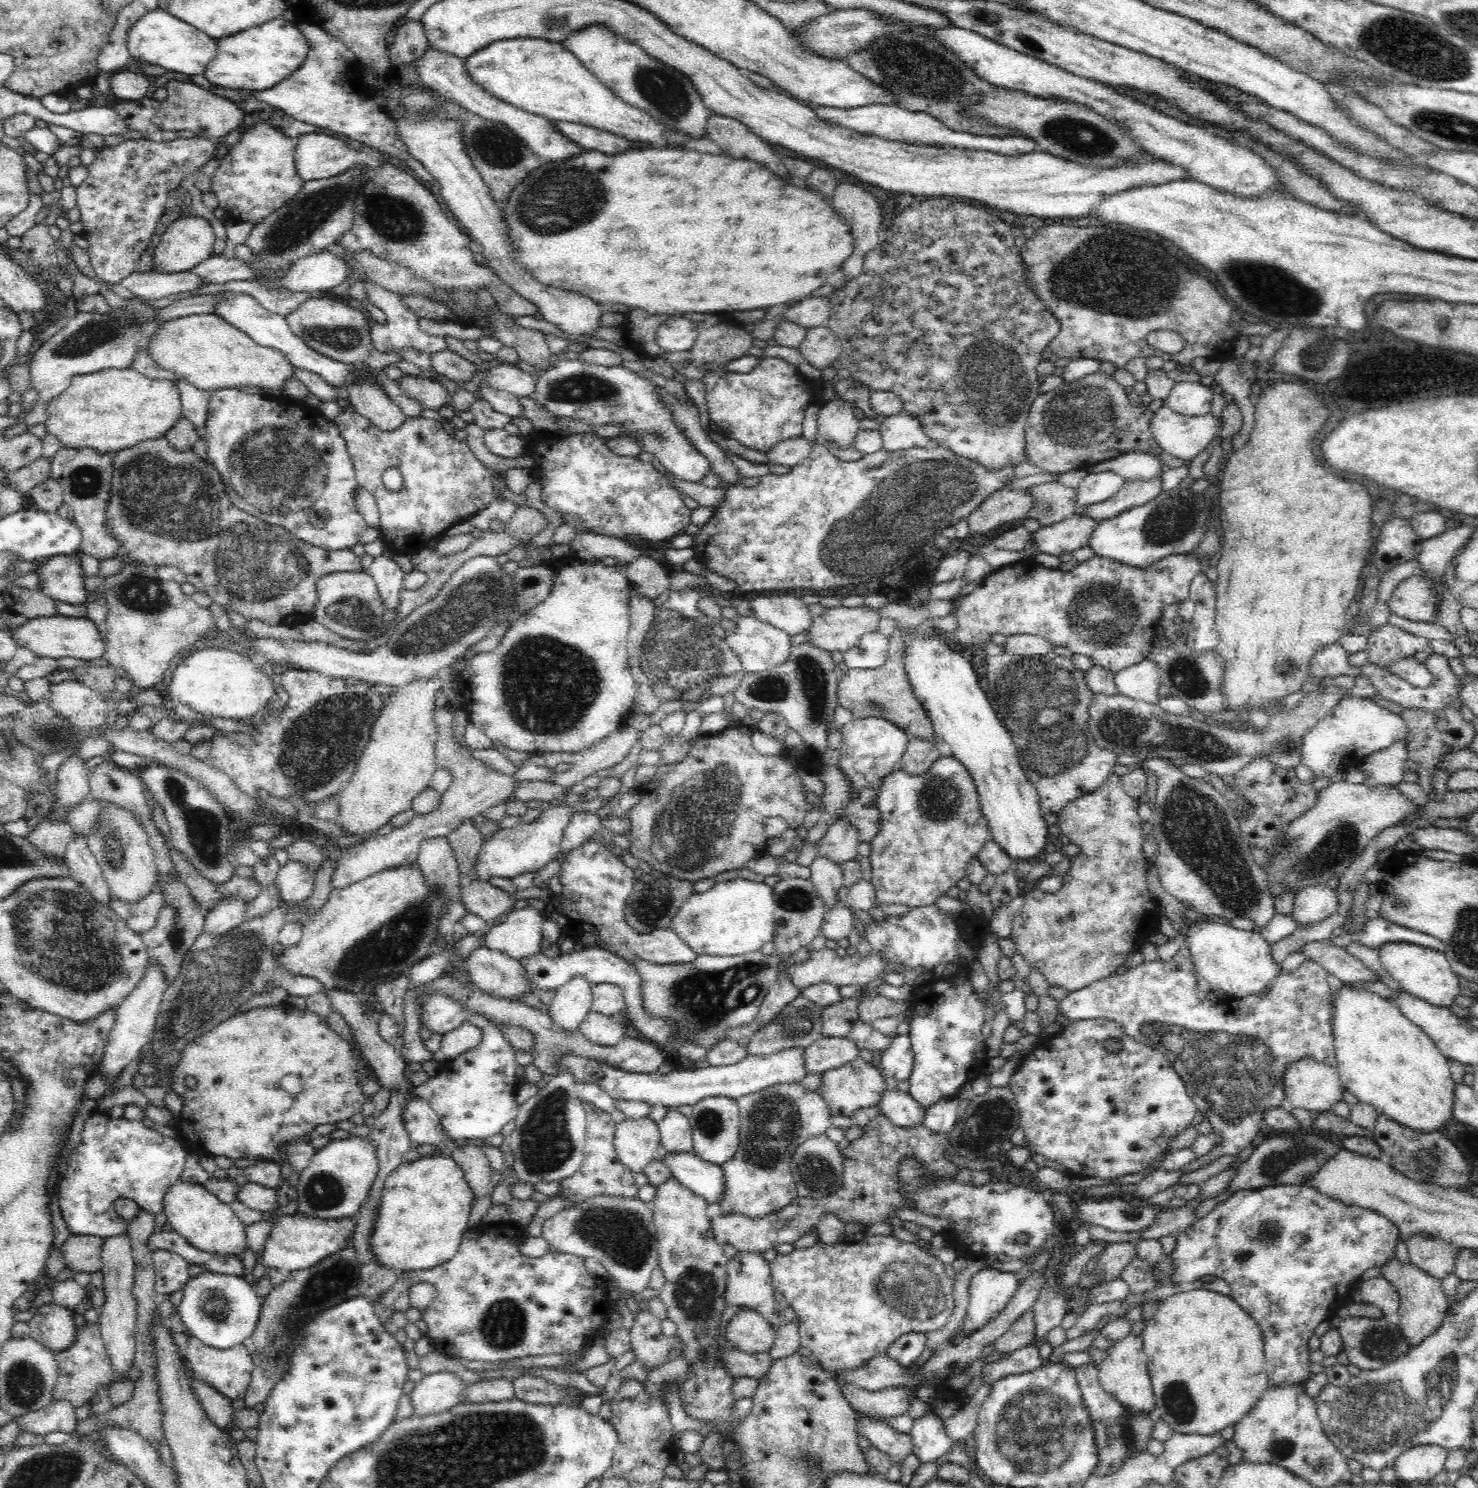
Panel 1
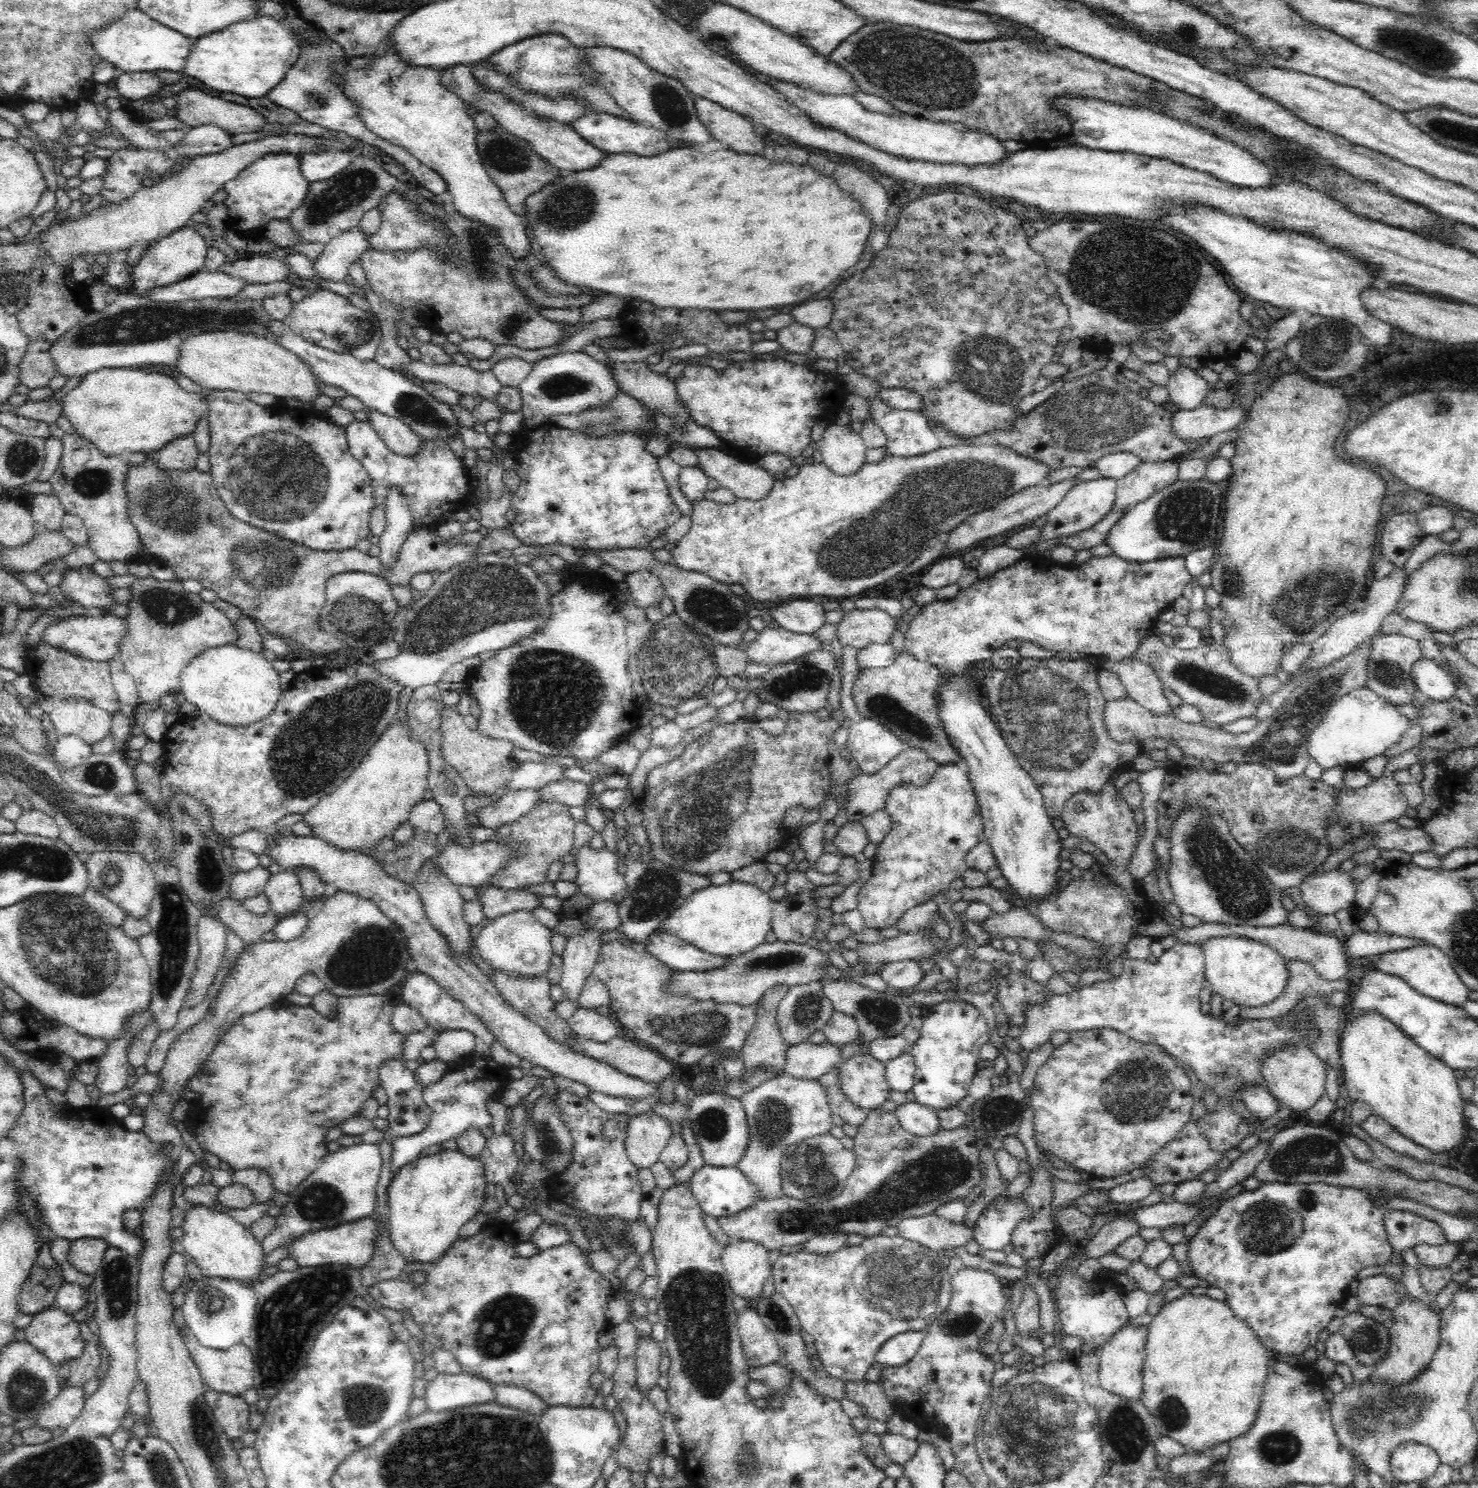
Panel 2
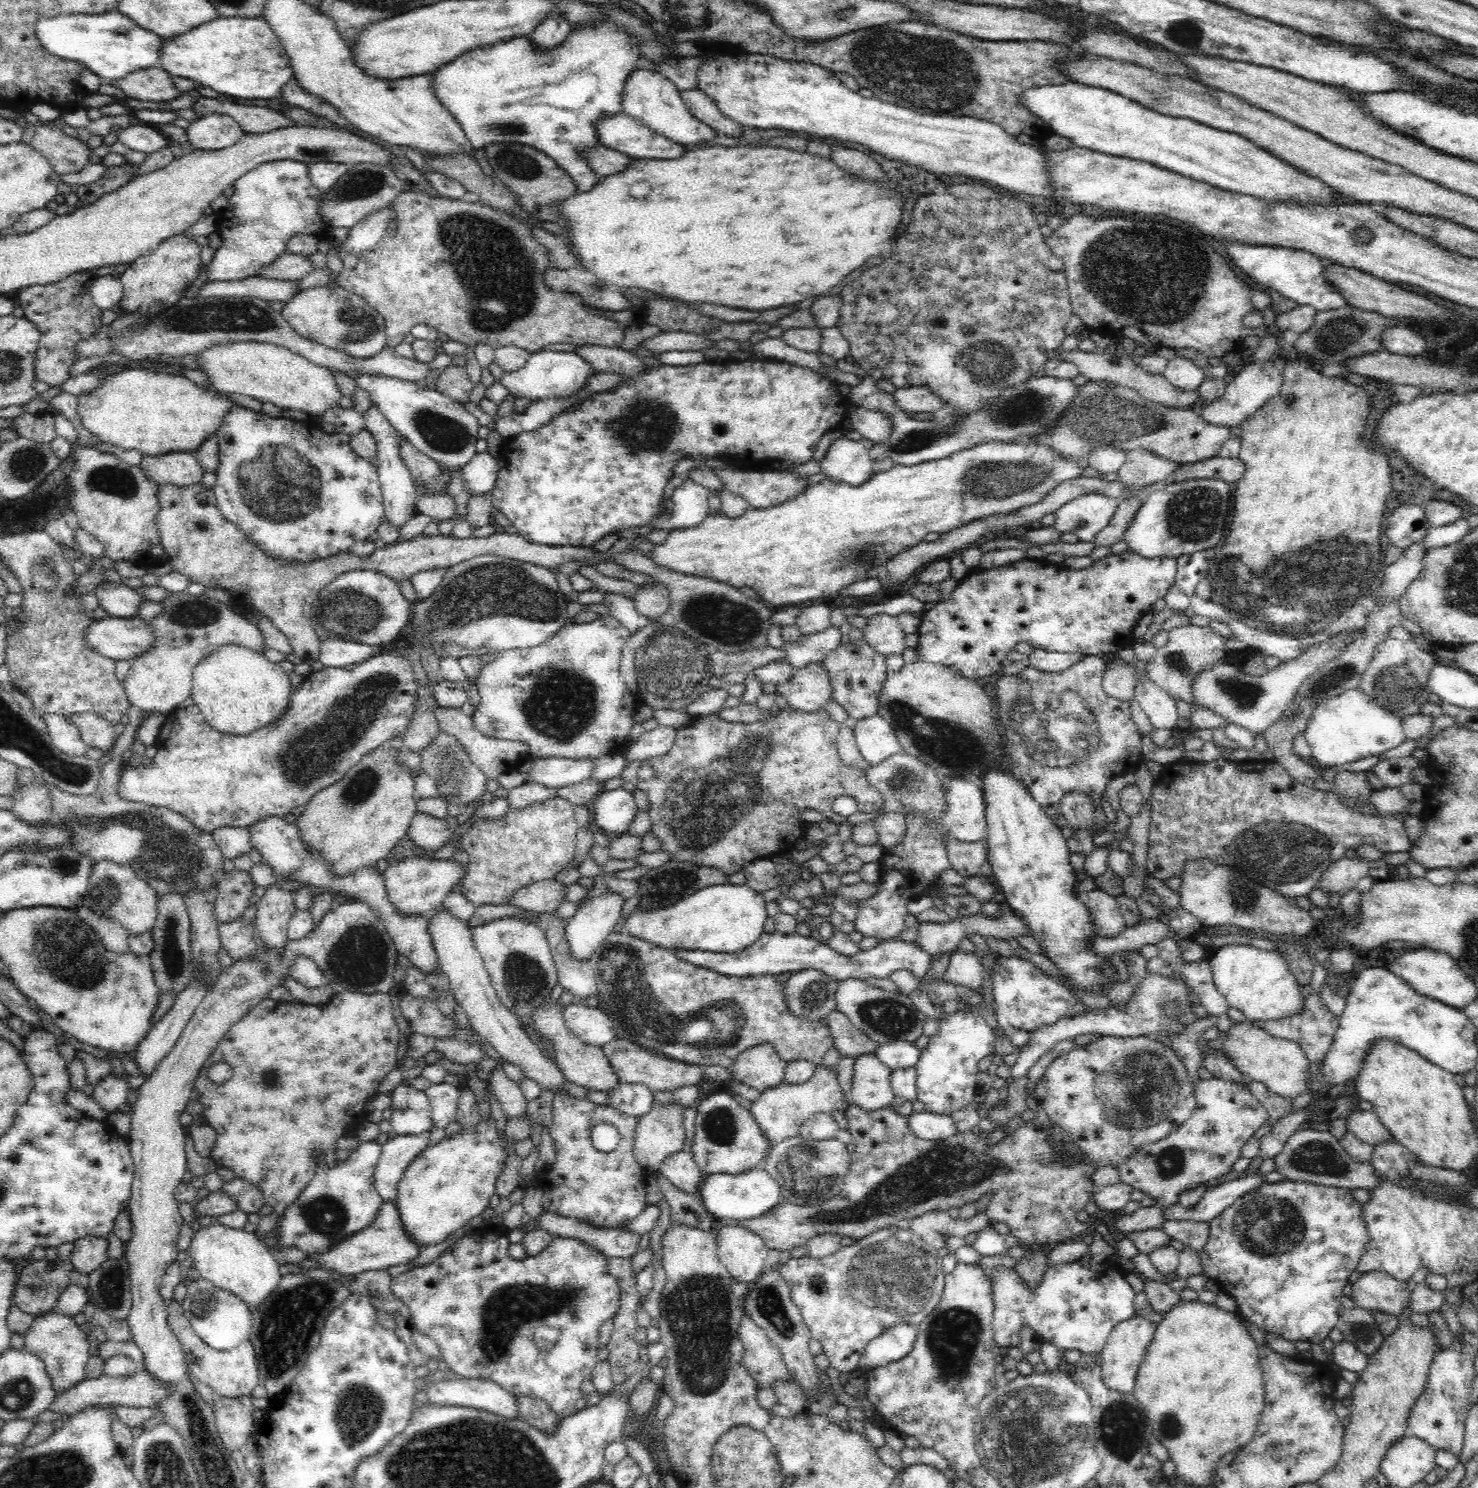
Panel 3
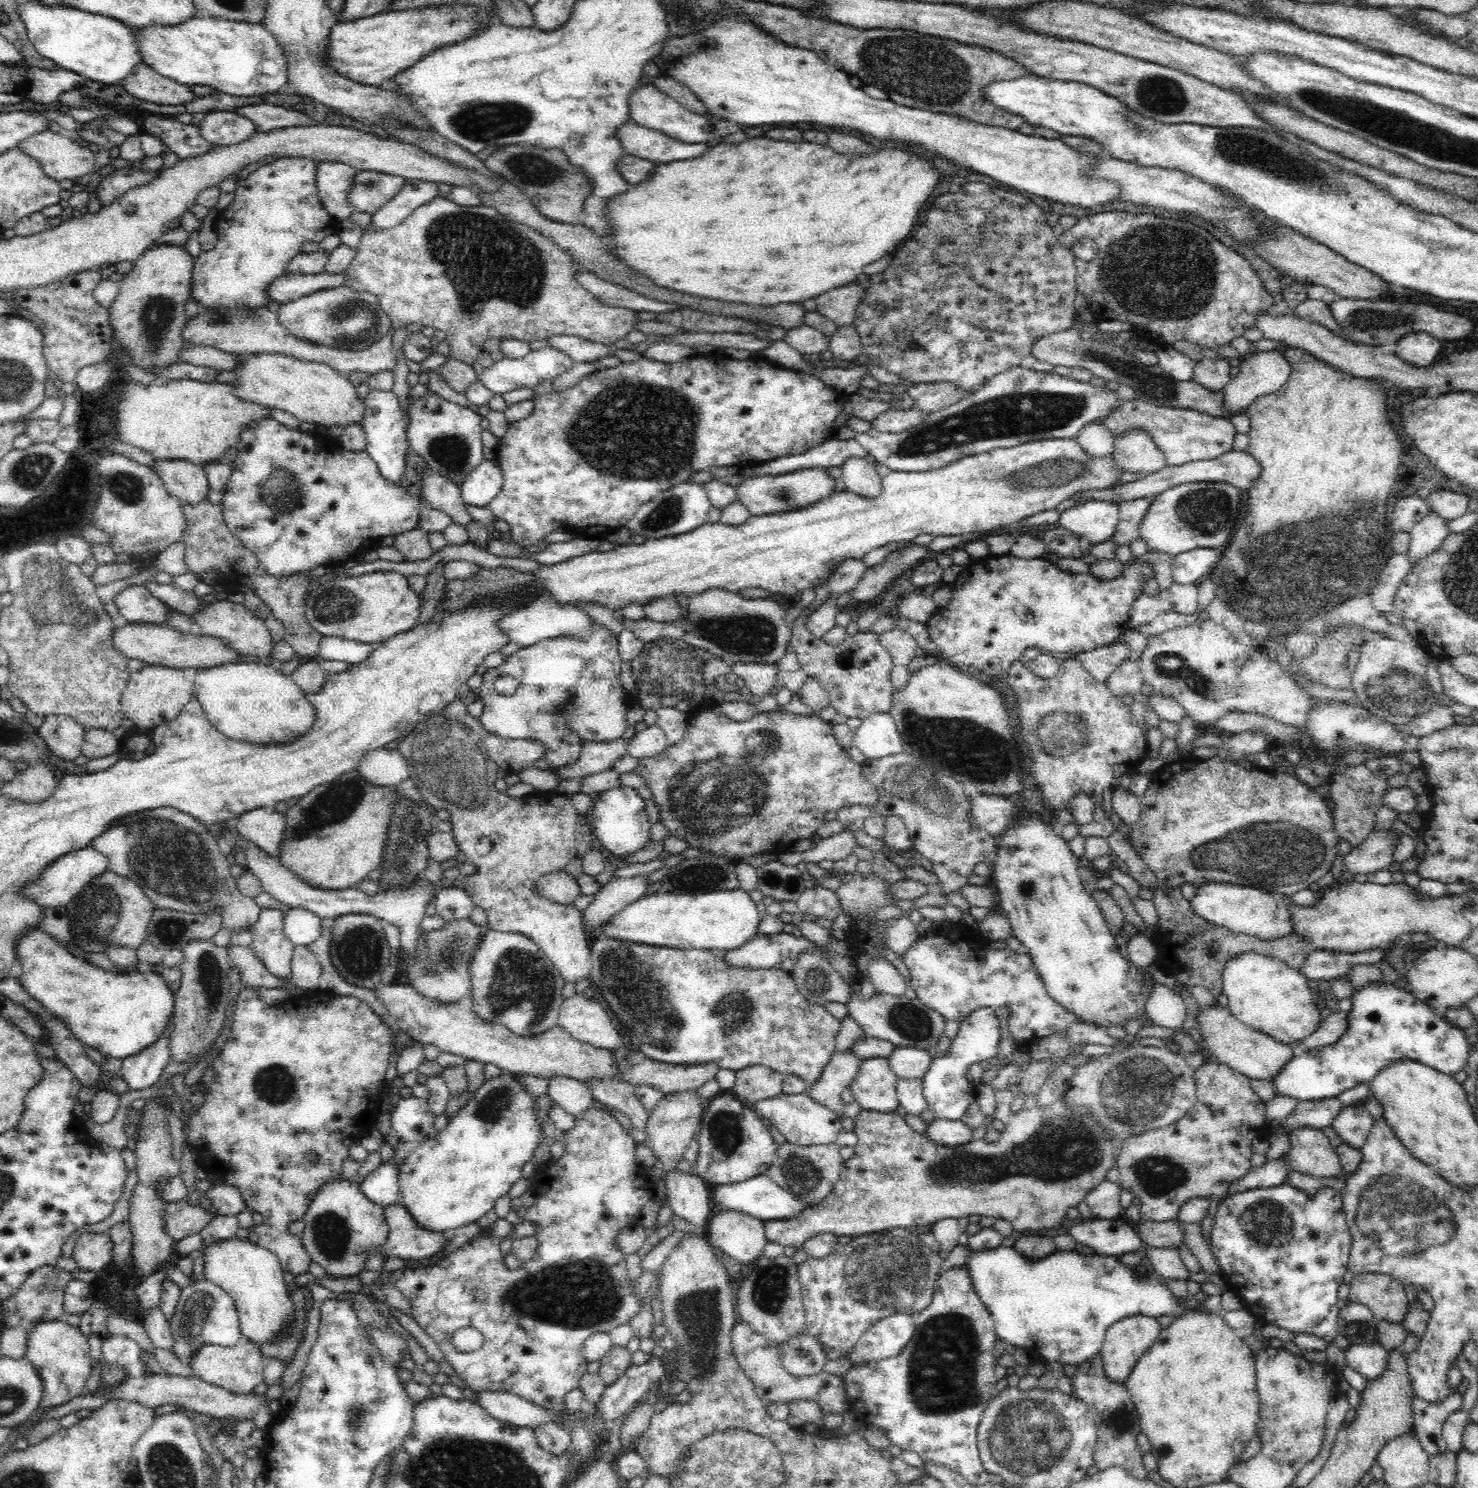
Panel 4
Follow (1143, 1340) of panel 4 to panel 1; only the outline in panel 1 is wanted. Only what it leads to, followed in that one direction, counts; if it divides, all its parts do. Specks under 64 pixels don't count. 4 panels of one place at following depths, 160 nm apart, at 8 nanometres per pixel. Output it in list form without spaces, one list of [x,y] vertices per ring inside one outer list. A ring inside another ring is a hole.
[[[1129,1334],[1120,1342],[1115,1343],[1106,1351],[1099,1350],[1094,1345],[1087,1350],[1092,1355],[1094,1364],[1098,1368],[1100,1384],[1130,1414],[1150,1415],[1155,1409],[1155,1394],[1146,1355],[1143,1353],[1143,1339],[1141,1336]]]

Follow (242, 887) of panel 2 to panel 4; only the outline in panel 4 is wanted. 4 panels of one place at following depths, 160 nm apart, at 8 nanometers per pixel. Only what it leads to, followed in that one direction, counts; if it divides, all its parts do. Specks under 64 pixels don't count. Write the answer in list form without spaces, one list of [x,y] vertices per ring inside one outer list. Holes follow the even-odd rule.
[[[156,908],[147,928],[147,939],[159,950],[182,950],[194,938],[212,938],[222,926],[222,911],[192,914]]]

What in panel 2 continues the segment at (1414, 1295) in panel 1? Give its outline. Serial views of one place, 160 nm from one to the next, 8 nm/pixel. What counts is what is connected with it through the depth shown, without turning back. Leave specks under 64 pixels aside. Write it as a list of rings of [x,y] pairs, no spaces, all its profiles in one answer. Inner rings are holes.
[[[1402,1295],[1399,1303],[1391,1311],[1393,1320],[1388,1326],[1390,1332],[1390,1350],[1380,1366],[1371,1368],[1370,1381],[1386,1381],[1402,1385],[1414,1379],[1431,1362],[1441,1340],[1440,1314],[1435,1309],[1410,1295]]]

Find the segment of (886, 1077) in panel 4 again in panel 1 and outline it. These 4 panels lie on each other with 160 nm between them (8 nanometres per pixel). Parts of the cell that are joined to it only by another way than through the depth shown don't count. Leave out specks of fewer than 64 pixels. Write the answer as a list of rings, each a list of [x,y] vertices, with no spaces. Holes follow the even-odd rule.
[[[861,1057],[847,1062],[838,1068],[833,1068],[822,1072],[821,1084],[815,1088],[814,1093],[823,1098],[831,1116],[852,1116],[859,1115],[864,1108],[872,1108],[879,1104],[882,1090],[887,1088],[884,1077],[880,1075],[877,1063],[870,1064]]]

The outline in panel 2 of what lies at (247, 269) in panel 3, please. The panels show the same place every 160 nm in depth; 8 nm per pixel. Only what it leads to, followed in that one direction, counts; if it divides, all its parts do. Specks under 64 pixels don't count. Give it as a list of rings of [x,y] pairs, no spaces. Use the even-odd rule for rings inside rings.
[[[289,151],[274,154],[262,154],[228,182],[222,184],[226,192],[223,203],[227,206],[230,218],[236,220],[240,231],[261,230],[270,220],[285,220],[294,208],[302,204],[308,194],[310,183],[302,176],[299,169],[298,154]]]

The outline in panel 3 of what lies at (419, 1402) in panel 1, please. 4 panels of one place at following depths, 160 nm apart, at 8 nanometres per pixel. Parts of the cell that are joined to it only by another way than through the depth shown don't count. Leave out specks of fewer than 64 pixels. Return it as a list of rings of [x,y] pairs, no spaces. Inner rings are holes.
[[[446,1379],[431,1383],[425,1391],[427,1402],[435,1405],[478,1408],[504,1418],[518,1417],[514,1395],[490,1380]]]

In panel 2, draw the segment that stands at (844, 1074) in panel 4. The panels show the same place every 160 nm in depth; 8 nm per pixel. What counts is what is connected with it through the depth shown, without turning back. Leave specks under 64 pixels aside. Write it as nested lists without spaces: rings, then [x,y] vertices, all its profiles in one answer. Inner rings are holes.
[[[784,1073],[743,1094],[740,1100],[748,1123],[748,1142],[736,1167],[758,1191],[757,1200],[780,1198],[784,1195],[781,1185],[784,1150],[807,1138],[826,1134],[833,1126],[833,1112],[824,1087],[818,1080],[797,1079]]]

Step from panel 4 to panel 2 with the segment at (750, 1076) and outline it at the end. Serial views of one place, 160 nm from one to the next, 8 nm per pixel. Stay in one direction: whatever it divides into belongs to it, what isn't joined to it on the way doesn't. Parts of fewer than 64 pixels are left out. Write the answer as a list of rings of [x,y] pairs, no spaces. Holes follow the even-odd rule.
[[[788,985],[769,988],[758,1003],[754,1024],[742,1047],[745,1068],[765,1066],[778,1072],[785,1066],[786,1043],[782,1041],[777,1023],[780,1001],[789,993]]]

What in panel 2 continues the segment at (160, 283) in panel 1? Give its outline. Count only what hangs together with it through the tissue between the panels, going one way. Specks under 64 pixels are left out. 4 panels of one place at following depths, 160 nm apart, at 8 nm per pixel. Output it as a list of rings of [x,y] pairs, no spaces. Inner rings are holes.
[[[203,269],[184,280],[172,282],[168,286],[158,286],[142,292],[140,296],[160,302],[182,302],[205,298],[230,298],[240,292],[244,281],[218,271]]]

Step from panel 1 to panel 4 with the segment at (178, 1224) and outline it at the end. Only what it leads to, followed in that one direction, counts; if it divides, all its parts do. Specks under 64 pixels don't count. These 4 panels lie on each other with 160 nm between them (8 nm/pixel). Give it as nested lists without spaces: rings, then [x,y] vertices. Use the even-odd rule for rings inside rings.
[[[220,1238],[201,1247],[206,1279],[230,1295],[242,1323],[242,1335],[257,1345],[273,1342],[291,1326],[294,1308],[283,1279],[283,1268],[275,1254],[247,1239]],[[290,1318],[290,1320],[288,1320]]]

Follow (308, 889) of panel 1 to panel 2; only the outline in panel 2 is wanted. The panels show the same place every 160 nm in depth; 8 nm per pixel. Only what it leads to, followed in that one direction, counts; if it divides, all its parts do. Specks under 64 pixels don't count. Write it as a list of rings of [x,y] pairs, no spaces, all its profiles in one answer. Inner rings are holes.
[[[280,871],[271,876],[265,891],[270,901],[271,912],[284,919],[303,904],[304,891],[298,876],[292,871]]]

